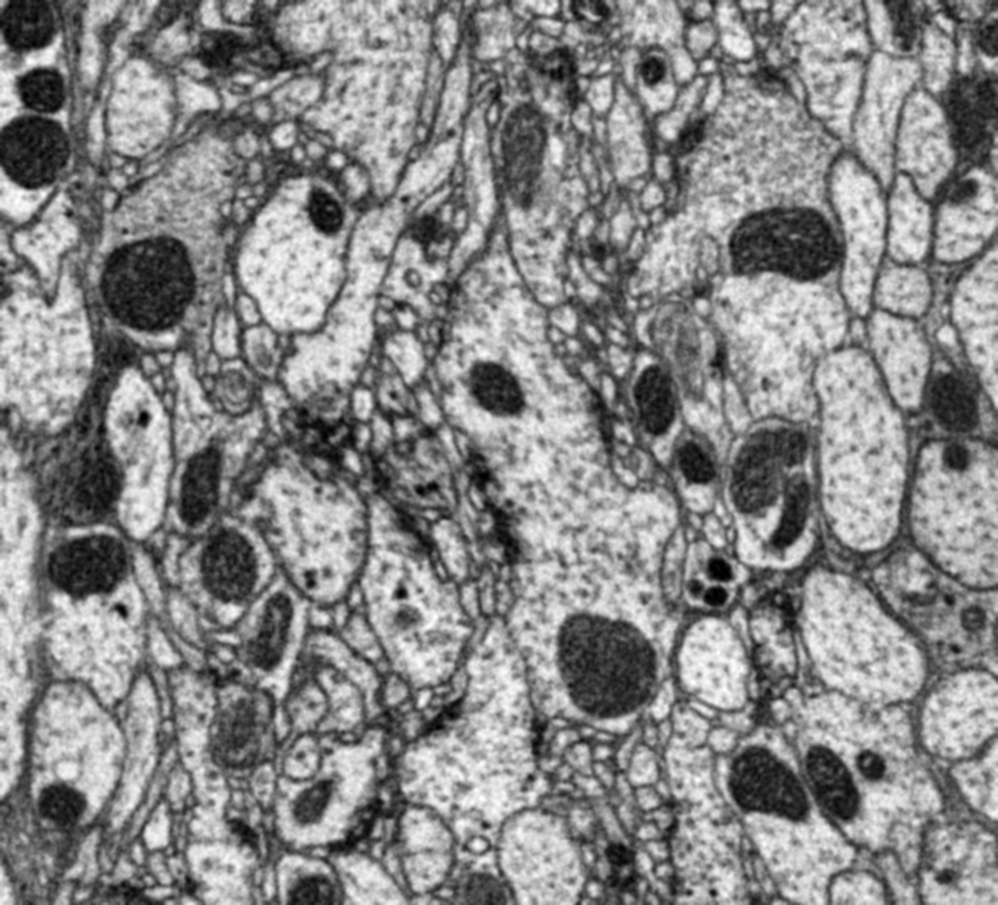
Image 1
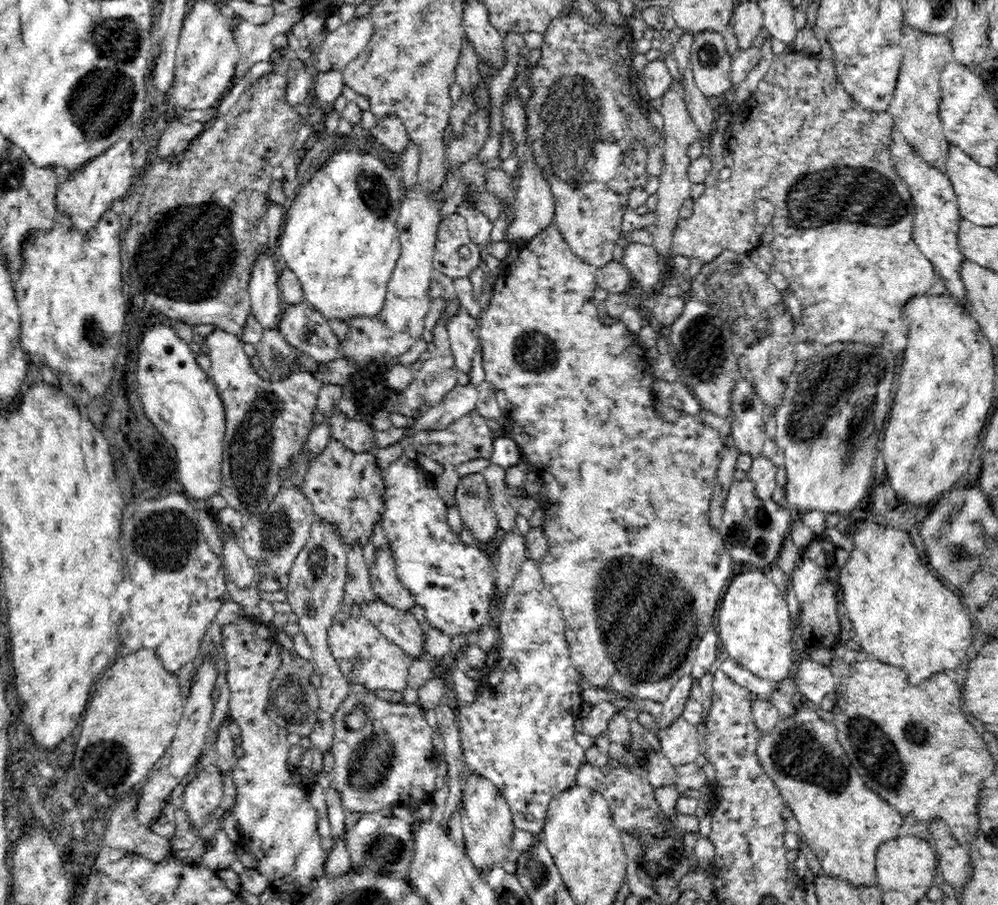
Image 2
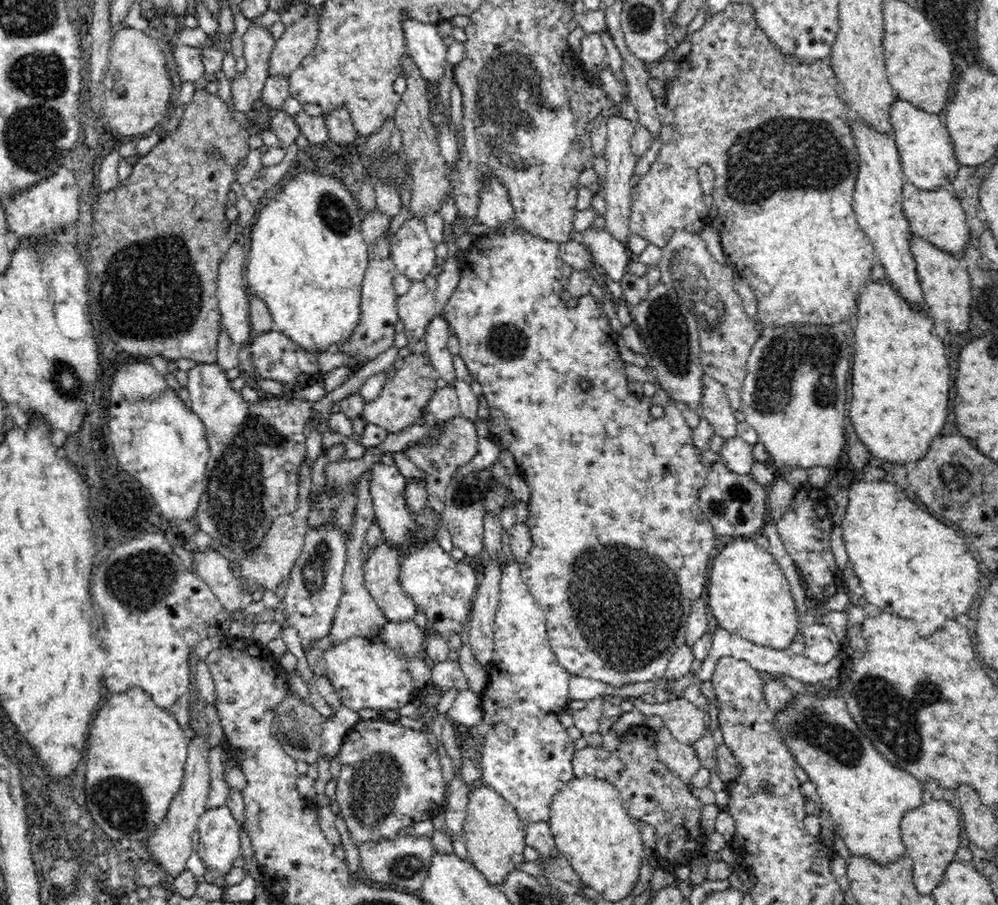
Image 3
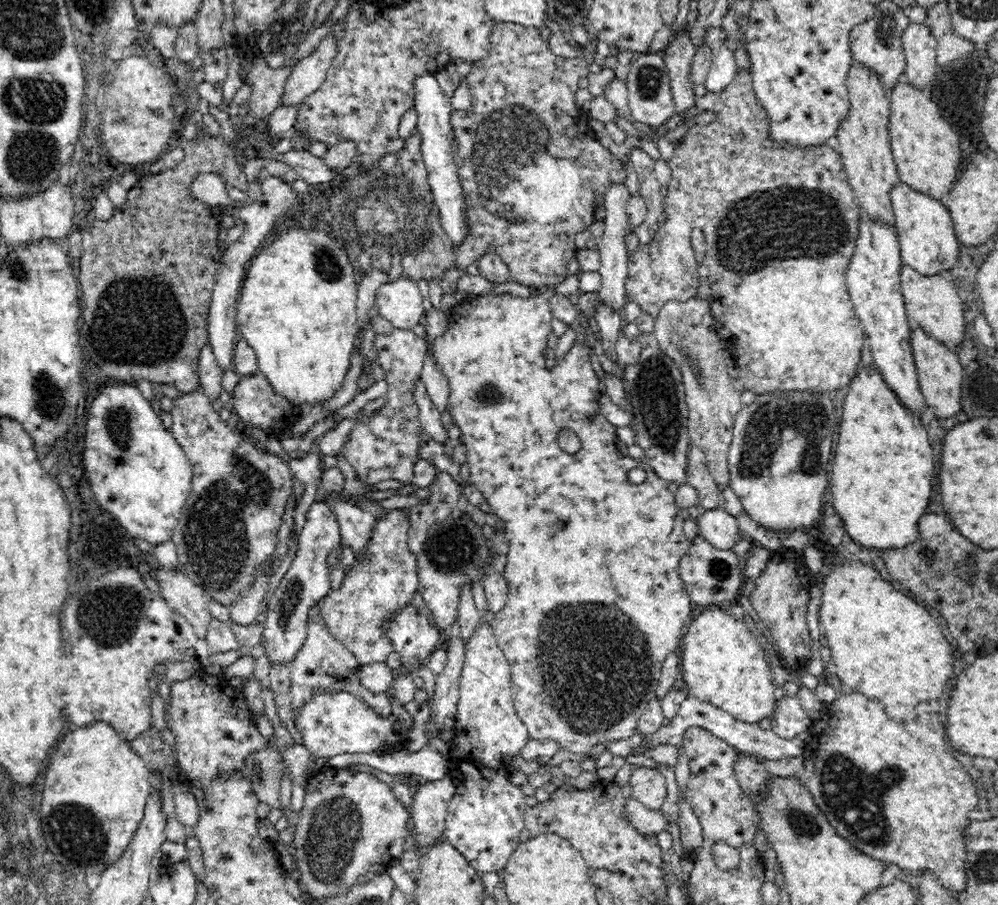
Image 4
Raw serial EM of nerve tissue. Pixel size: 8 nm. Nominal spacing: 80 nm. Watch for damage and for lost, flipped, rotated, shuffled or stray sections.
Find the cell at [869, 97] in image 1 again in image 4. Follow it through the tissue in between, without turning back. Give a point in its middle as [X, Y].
[863, 139]

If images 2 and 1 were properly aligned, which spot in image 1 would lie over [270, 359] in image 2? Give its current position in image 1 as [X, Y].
[230, 385]

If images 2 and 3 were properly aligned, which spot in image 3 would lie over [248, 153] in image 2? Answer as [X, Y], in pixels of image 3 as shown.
[196, 177]

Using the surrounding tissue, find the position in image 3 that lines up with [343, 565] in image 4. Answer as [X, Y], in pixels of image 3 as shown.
[370, 521]

